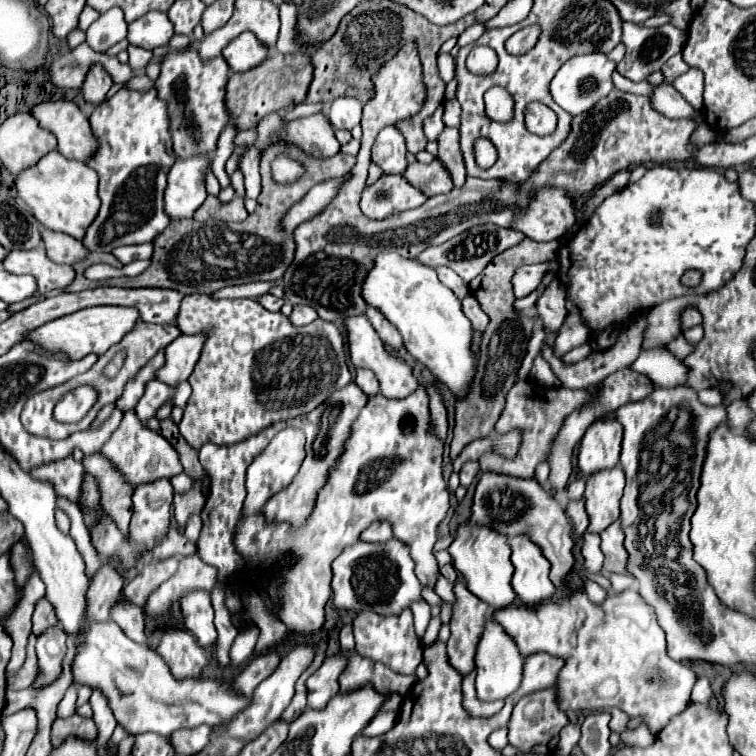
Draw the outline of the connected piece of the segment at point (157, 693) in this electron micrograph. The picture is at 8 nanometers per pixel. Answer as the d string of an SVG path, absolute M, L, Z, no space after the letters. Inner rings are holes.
M90 624L90 632L78 636L80 654L74 662L76 684L88 684L100 690L108 698L108 706L124 732L132 738L154 732L160 736L170 736L178 728L196 728L200 724L222 724L236 712L240 712L250 700L234 696L230 692L230 682L218 682L210 678L200 680L174 680L170 670L156 652L146 648L146 644L136 644L130 640L118 624ZM132 672L138 680L138 690L132 694L120 694L116 680L122 674Z

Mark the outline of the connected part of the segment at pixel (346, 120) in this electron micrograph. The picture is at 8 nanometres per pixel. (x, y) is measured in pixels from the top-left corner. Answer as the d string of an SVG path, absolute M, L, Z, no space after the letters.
M340 96L338 100L332 102L328 118L330 118L330 122L332 122L334 128L352 130L356 124L360 124L362 108L364 108L364 104L362 104L358 98Z

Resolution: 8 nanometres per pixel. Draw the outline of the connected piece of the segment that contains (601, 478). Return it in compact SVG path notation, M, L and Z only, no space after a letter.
M614 466L612 470L594 472L584 480L586 480L584 500L586 500L586 512L590 516L588 530L600 534L620 516L618 502L624 490L624 472L620 466Z

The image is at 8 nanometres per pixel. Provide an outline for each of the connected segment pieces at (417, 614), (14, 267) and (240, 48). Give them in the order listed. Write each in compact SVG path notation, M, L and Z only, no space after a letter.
M416 600L410 604L410 610L414 616L414 632L420 636L430 622L430 606L424 600Z
M42 246L32 250L10 250L4 258L2 266L10 274L30 274L36 278L38 294L48 294L58 288L66 288L74 280L72 266L66 264L54 264L46 258L46 252Z
M250 32L238 36L238 40L234 40L228 46L228 62L230 62L230 70L234 72L246 72L248 68L258 66L264 58L266 58L266 48L262 48L262 44L254 40L254 34Z

